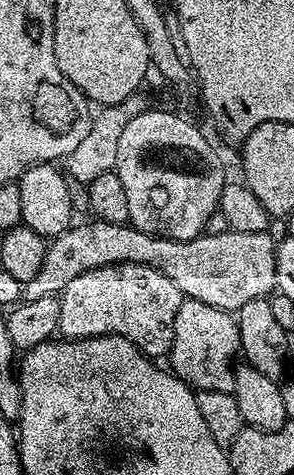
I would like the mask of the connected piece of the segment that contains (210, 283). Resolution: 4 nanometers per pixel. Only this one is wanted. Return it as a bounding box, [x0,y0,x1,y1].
[22,221,277,313]

